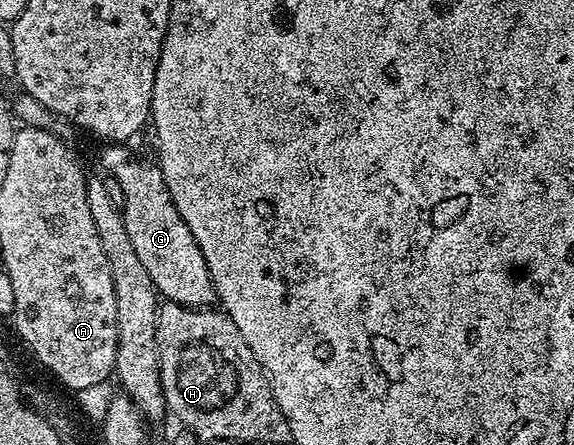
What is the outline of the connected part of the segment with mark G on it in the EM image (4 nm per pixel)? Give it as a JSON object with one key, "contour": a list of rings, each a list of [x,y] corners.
{"contour":[[[127,145],[104,146],[102,148],[104,150],[104,168],[102,170],[115,175],[125,191],[125,203],[121,208],[125,221],[125,233],[129,233],[129,242],[133,244],[137,258],[141,261],[141,265],[145,265],[145,269],[148,270],[156,291],[168,302],[200,309],[212,306],[217,299],[212,275],[209,273],[209,267],[204,254],[201,253],[200,246],[197,245],[196,238],[193,237],[193,233],[190,232],[181,213],[177,212],[177,207],[169,194],[169,187],[165,184],[164,175],[154,164],[138,163],[129,148],[130,146]]]}

